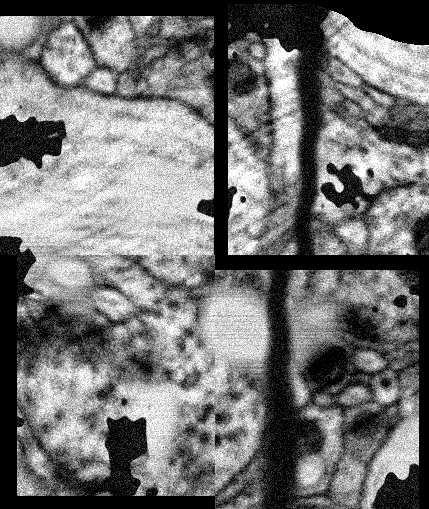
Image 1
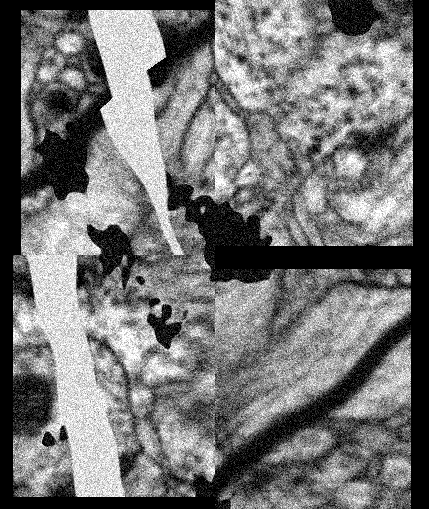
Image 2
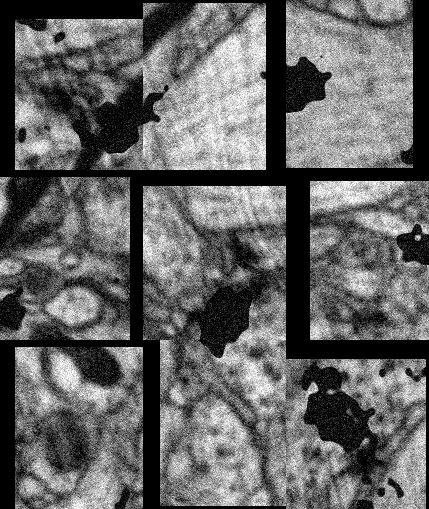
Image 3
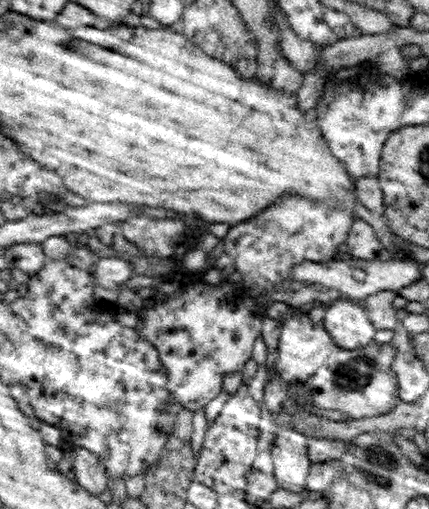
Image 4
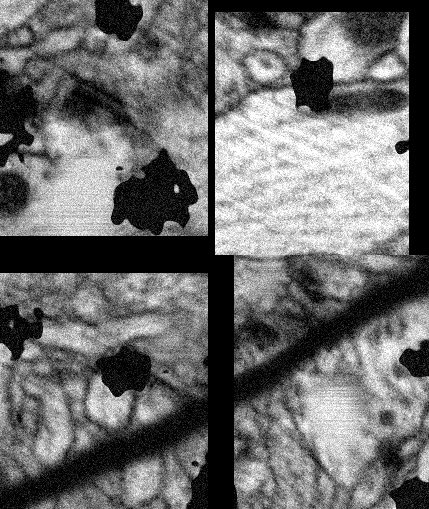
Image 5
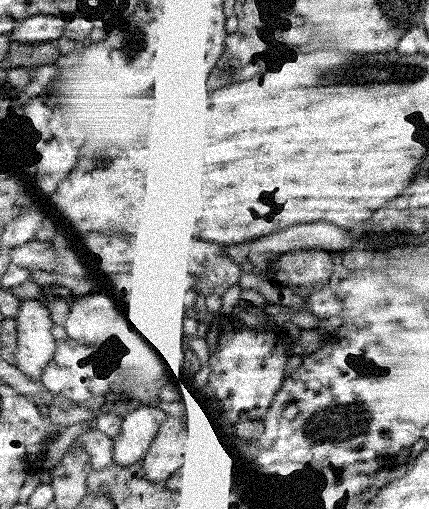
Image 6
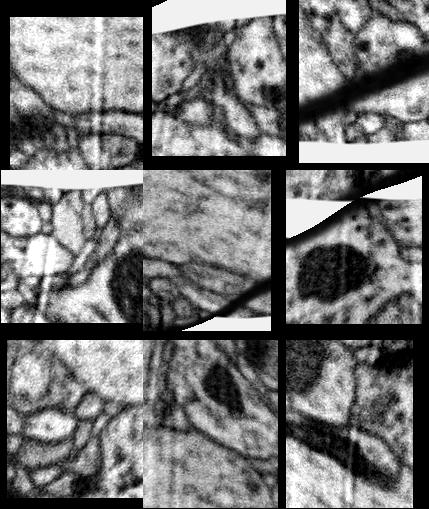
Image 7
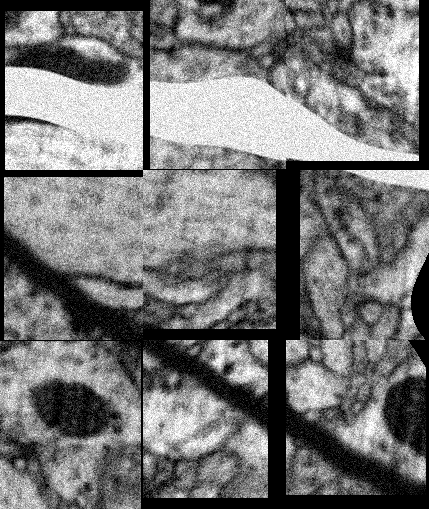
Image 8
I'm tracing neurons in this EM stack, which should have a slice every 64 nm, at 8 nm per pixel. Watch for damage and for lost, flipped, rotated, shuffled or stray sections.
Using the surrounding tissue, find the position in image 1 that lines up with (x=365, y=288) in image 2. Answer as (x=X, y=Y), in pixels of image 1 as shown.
(x=149, y=100)

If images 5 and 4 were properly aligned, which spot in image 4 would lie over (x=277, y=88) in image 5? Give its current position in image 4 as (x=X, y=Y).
(x=159, y=29)

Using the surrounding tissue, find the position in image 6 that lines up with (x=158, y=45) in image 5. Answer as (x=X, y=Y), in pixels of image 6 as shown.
(x=142, y=46)

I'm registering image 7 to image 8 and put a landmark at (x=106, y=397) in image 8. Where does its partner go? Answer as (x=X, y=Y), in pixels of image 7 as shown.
(x=368, y=251)

